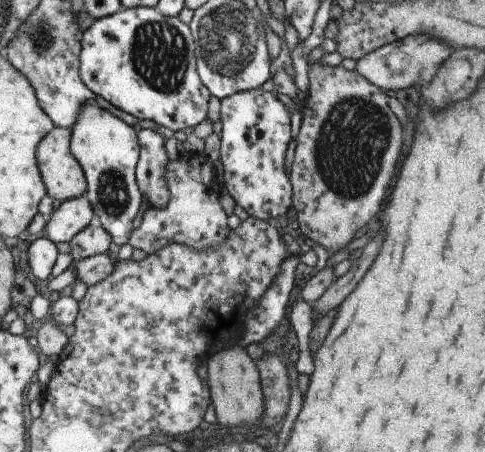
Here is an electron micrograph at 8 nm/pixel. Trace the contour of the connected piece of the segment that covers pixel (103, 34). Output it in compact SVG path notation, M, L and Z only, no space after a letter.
M132 7L96 19L83 32L79 71L84 84L112 106L140 120L154 120L172 130L186 130L207 118L211 92L200 80L196 64L195 40L189 25L179 17L164 16L154 7Z

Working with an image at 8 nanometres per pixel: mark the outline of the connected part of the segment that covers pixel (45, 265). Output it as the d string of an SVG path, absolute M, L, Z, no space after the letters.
M48 237L36 238L30 243L28 253L28 271L31 271L34 278L40 280L50 279L51 272L59 255L56 243L53 243Z

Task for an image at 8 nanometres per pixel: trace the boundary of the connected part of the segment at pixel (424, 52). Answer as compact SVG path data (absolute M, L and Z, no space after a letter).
M408 36L404 40L385 44L357 60L354 71L358 71L372 84L380 86L382 90L408 88L408 86L420 84L420 80L422 80L422 86L428 86L432 82L432 78L438 74L442 62L450 54L452 54L452 48L448 44L444 44L442 40L436 40L434 36Z

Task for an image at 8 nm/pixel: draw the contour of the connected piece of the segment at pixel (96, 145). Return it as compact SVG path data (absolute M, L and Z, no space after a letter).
M94 100L83 104L70 130L70 150L83 168L87 180L84 195L94 207L98 224L109 232L111 240L119 246L128 243L132 222L142 206L135 175L140 154L137 132L112 112L98 107Z

